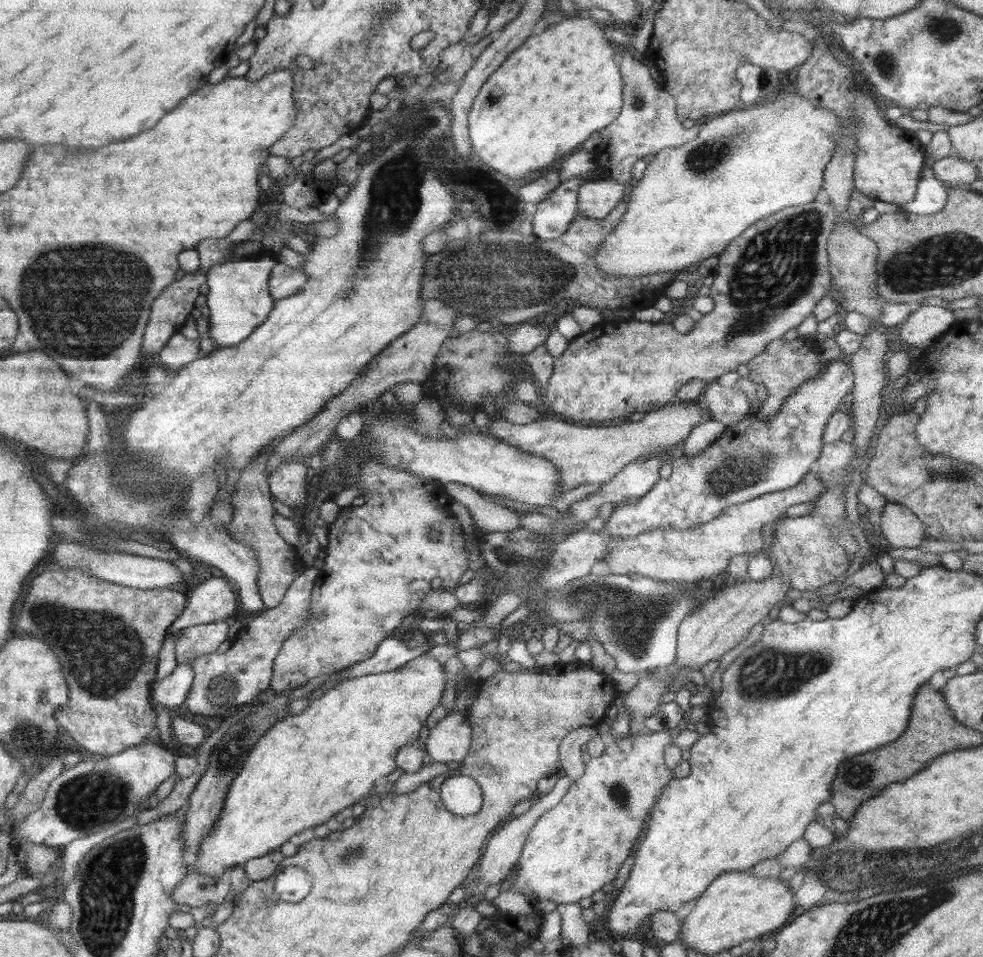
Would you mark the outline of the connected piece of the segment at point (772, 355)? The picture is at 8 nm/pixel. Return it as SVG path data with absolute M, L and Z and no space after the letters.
M783 338L774 340L768 344L765 352L758 354L754 359L747 362L750 370L749 379L754 384L762 384L767 388L767 398L762 401L762 405L758 409L756 416L758 419L772 419L778 409L782 407L782 403L786 402L786 398L792 395L794 391L798 391L802 383L806 383L808 379L814 379L824 370L825 364L820 364L818 354L814 354L806 344L804 339L798 338L794 341L788 341Z

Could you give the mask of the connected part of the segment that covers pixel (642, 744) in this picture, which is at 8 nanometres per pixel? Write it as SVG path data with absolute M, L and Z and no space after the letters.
M669 731L628 734L620 740L607 741L603 756L588 760L584 774L570 785L562 801L537 819L524 841L512 890L524 894L532 903L550 900L557 905L572 904L591 897L596 890L613 882L642 831L646 817L662 794L662 789L673 778L664 760L664 750L671 742L673 738Z

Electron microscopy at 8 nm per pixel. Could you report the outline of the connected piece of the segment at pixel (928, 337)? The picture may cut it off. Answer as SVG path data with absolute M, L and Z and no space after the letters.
M919 305L912 308L898 336L903 347L926 350L931 348L956 323L954 314L946 307L937 305Z

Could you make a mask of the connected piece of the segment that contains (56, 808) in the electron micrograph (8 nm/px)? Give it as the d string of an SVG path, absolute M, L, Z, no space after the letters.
M146 740L119 754L100 758L98 762L82 760L62 771L50 782L37 810L12 828L14 847L28 842L65 847L78 838L104 832L130 816L138 815L143 808L142 798L154 794L164 780L174 776L175 758L160 741Z

